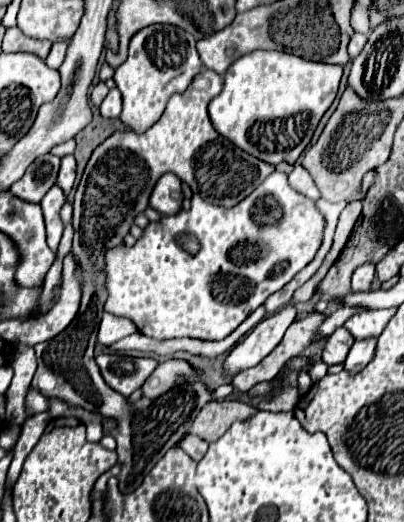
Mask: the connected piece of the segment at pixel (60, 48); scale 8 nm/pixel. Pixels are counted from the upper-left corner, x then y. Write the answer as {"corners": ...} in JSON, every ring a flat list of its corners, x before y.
{"corners":[[58,40,58,42,52,44,50,56,46,58,46,64,48,64,50,68,60,68,60,64,62,64,62,60,64,60,64,56,66,56,66,46,68,46,66,40]]}

